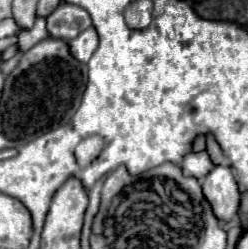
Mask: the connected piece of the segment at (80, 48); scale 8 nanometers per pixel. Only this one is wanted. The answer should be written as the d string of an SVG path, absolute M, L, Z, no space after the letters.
M89 26L87 30L83 30L77 38L73 38L69 42L71 54L75 54L75 58L79 62L89 62L89 58L97 50L97 44L99 44L99 36L97 36L97 32L95 32L93 26Z

